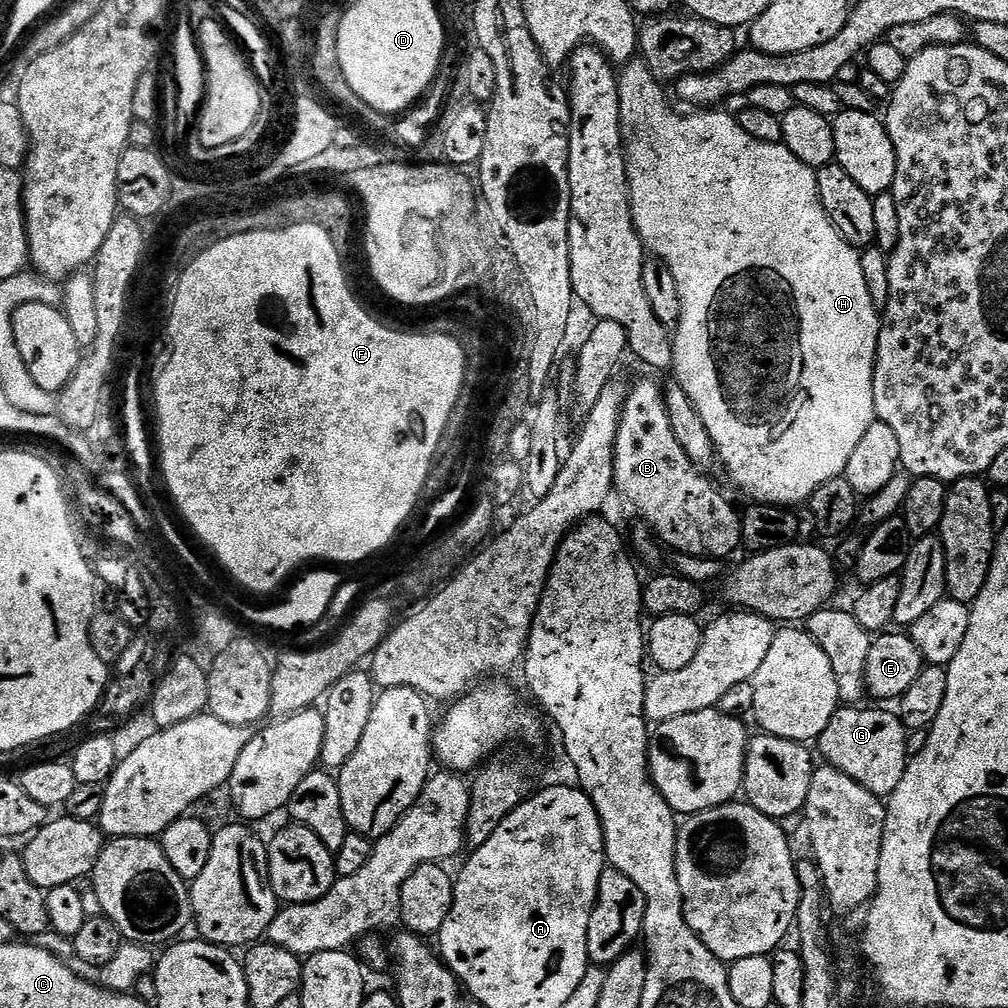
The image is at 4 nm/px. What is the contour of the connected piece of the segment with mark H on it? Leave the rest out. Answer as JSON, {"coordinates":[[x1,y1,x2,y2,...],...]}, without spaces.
{"coordinates":[[633,58,629,60,627,64,619,69,618,79,620,82,618,86,620,123,630,129,630,135,626,140,626,159,628,162,628,196,632,200,632,221,645,249,651,255,658,256,664,260,666,266,670,266,670,270,674,274,674,282,678,282,678,290,682,298,682,314,680,315,679,324,674,329,674,339,672,341,672,368,674,373,676,372,676,376,674,376,675,383,680,384,686,394,690,394,690,402,694,402,694,410,698,410,698,418,702,418,702,422,706,426,706,434,710,434,710,438,714,442,719,463,722,468,724,464,729,478,746,495,753,496,752,500,759,502,761,505,803,505,812,497,814,490,818,490,818,486,822,486,822,482,830,482,830,478,843,476,846,470,846,462,850,462,850,454,854,454,854,450,858,447,858,442,862,442,862,437,866,435,866,430,870,430,870,426,877,423,876,407,874,406,874,366,876,365,876,347,880,337,882,316,870,298,870,290,866,286,866,274,862,274,860,252,853,248,851,244,848,244,846,238,842,238,842,234,838,234,834,222,830,222,830,218,826,214,818,194,816,169,806,166,806,162,798,162,798,158,794,158,794,154,790,154,790,150,783,142,771,144,770,142,758,142,758,138,750,138,750,134,746,134,746,130,742,130,739,119,733,113,731,116,728,112,716,112,720,110,692,110,689,111,692,112,689,116,679,116,678,113,672,112,671,102,664,97,664,92,660,89,663,88,661,81,656,79,656,75,648,69,643,59]]}

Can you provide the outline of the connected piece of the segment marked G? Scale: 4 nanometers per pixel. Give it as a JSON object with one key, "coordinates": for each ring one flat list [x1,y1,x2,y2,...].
{"coordinates":[[841,706,836,709,834,718,830,718,830,726,820,735,818,747,827,763,854,778,866,790,876,796,887,798,898,790,898,782,902,782,902,774,906,774,906,766,910,759,908,739,910,733,900,721,895,711,887,712,887,707]]}

